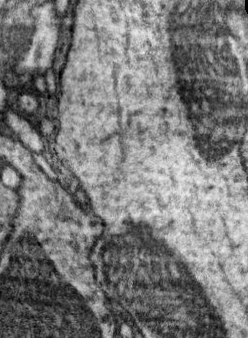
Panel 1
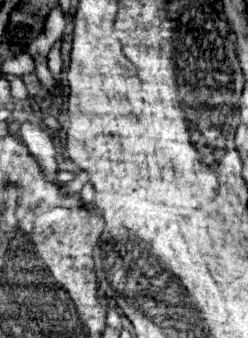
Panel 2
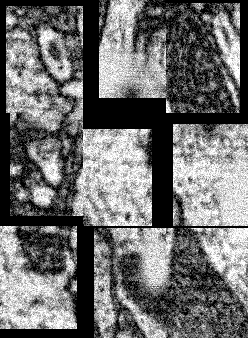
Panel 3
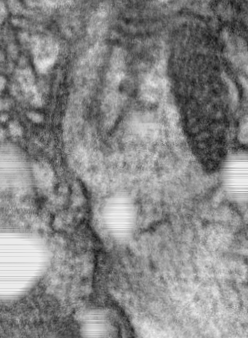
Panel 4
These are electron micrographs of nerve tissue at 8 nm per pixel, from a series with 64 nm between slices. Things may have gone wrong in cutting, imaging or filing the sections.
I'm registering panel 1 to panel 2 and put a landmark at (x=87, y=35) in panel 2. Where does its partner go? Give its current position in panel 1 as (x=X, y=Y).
(x=93, y=25)

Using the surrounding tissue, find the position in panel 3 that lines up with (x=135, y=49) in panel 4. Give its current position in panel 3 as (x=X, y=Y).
(x=153, y=32)

